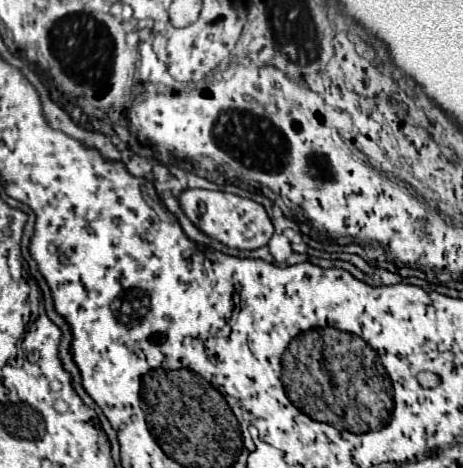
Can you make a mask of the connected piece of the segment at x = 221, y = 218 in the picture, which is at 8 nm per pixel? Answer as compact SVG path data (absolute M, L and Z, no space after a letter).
M186 190L184 194L180 194L180 206L194 226L230 248L256 250L266 246L274 236L274 226L264 206L256 204L250 198L240 198L236 194L220 190Z

